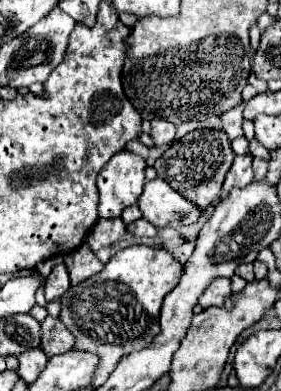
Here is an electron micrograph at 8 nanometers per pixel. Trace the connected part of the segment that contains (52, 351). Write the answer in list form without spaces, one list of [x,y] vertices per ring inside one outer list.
[[[47,317],[41,323],[41,349],[47,355],[59,355],[73,349],[73,335],[71,331],[55,317]]]

